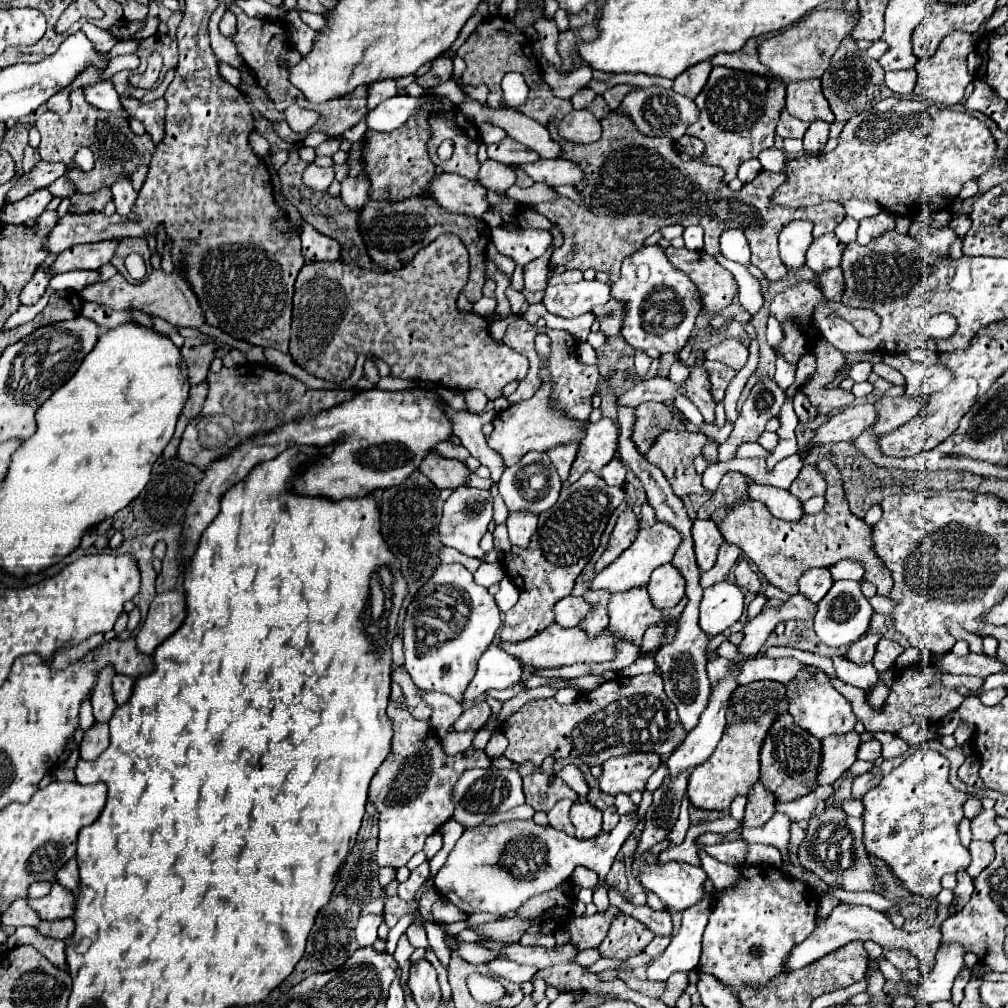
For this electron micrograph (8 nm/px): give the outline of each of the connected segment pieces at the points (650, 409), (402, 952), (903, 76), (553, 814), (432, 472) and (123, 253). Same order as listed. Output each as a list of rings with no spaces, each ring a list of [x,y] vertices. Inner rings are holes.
[[[650,401],[636,407],[636,423],[632,437],[642,453],[646,453],[650,445],[654,445],[656,437],[670,429],[686,431],[686,423],[680,421],[666,403]]]
[[[404,934],[398,940],[396,950],[393,954],[402,970],[400,984],[404,989],[408,984],[410,970],[410,956],[414,952],[414,947],[409,943],[407,936]]]
[[[916,69],[886,73],[886,85],[888,89],[892,89],[898,95],[910,95],[916,85]]]
[[[562,799],[558,801],[550,811],[548,811],[548,823],[554,827],[554,829],[562,829],[566,831],[568,835],[574,835],[574,825],[570,823],[570,807],[572,807],[572,801],[570,799]]]
[[[436,451],[430,453],[420,463],[418,471],[424,473],[438,489],[456,489],[456,487],[464,485],[470,477],[470,469],[466,463],[442,457]]]
[[[136,237],[136,238],[123,239],[120,242],[118,249],[116,249],[110,262],[117,268],[117,270],[120,273],[122,273],[125,279],[131,280],[130,275],[128,274],[125,266],[123,265],[127,256],[129,256],[129,254],[131,253],[138,253],[141,254],[141,256],[143,256],[147,268],[146,272],[146,279],[147,279],[151,274],[153,268],[150,263],[151,252],[149,250],[147,241],[143,238]]]

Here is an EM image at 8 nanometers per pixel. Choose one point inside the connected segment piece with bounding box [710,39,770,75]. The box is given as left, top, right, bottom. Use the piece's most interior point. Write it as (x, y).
(747, 60)

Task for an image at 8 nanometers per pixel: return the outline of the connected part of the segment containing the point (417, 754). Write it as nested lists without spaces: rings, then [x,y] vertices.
[[[404,699],[400,705],[390,701],[386,713],[392,721],[394,731],[392,749],[370,783],[370,799],[380,811],[380,839],[376,861],[380,867],[392,865],[398,869],[406,865],[414,853],[422,851],[428,835],[436,833],[440,825],[452,817],[452,791],[458,777],[466,769],[492,767],[492,759],[480,749],[469,749],[454,757],[446,755],[440,747],[440,739],[432,737],[430,721],[414,719],[406,709]]]

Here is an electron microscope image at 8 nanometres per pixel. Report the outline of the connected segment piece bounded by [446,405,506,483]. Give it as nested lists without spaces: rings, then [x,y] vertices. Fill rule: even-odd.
[[[448,405],[448,415],[450,419],[454,421],[452,429],[454,429],[454,435],[458,435],[462,439],[462,445],[482,463],[490,469],[492,473],[492,481],[498,483],[500,475],[504,473],[506,465],[502,465],[502,457],[498,457],[498,453],[494,453],[494,449],[490,449],[486,445],[486,437],[482,433],[482,425],[484,423],[492,422],[496,416],[491,416],[491,411],[484,411],[480,415],[472,415],[472,413],[456,413],[452,411]]]

